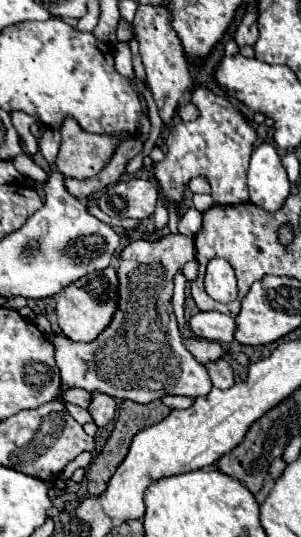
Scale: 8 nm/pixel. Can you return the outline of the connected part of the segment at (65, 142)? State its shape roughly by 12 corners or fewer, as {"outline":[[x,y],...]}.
{"outline":[[72,116],[60,126],[56,160],[64,176],[96,176],[130,136],[84,132]]}

